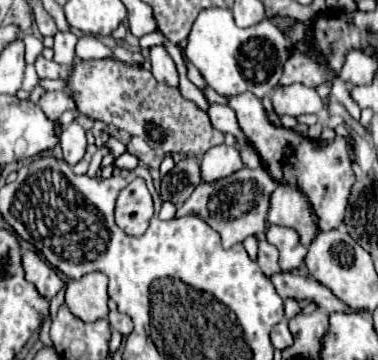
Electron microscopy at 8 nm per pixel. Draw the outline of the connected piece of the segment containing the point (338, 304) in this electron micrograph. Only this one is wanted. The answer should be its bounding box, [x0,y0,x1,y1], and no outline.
[270,272,350,312]

